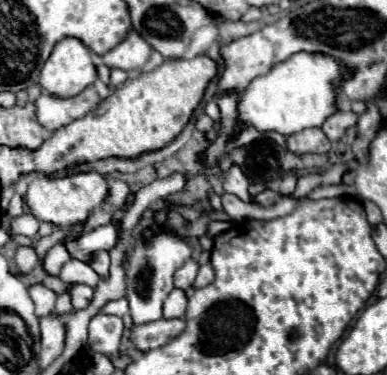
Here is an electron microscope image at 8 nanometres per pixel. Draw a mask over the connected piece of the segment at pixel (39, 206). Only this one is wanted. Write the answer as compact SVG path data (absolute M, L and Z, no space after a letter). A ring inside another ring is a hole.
M77 172L59 178L51 174L35 174L35 178L27 186L25 202L37 220L51 222L59 228L69 228L77 222L85 222L87 216L93 212L93 206L103 206L107 192L107 182L97 172Z

